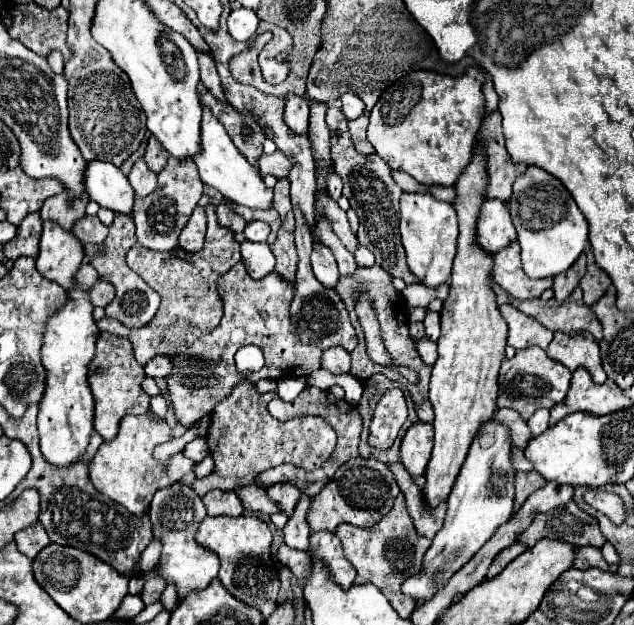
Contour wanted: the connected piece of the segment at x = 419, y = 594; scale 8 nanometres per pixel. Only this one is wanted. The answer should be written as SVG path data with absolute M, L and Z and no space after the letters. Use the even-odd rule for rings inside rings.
M488 419L476 433L460 475L446 499L448 509L444 527L432 539L432 545L426 551L426 559L422 561L422 571L402 583L406 597L410 597L416 605L430 601L434 593L440 591L448 579L474 557L474 553L494 535L494 531L512 517L514 475L516 469L510 455L510 431L504 423Z

